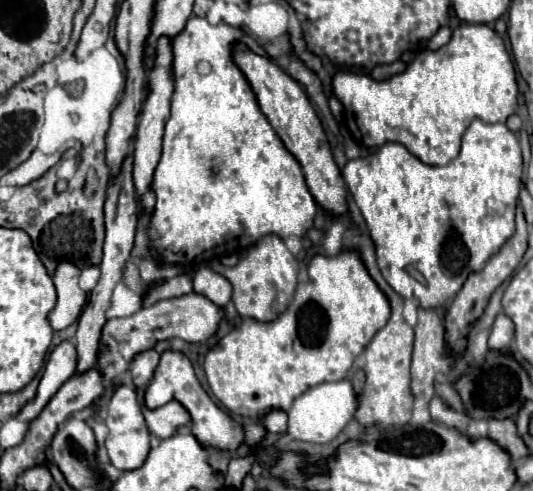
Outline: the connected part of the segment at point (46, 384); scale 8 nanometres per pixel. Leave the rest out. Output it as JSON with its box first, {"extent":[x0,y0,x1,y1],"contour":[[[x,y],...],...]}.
{"extent":[16,341,76,421],"contour":[[[62,341],[48,357],[44,367],[44,375],[38,385],[36,399],[30,401],[22,411],[16,415],[20,421],[32,421],[44,409],[44,405],[54,397],[54,393],[62,387],[76,373],[76,347],[70,341]]]}

